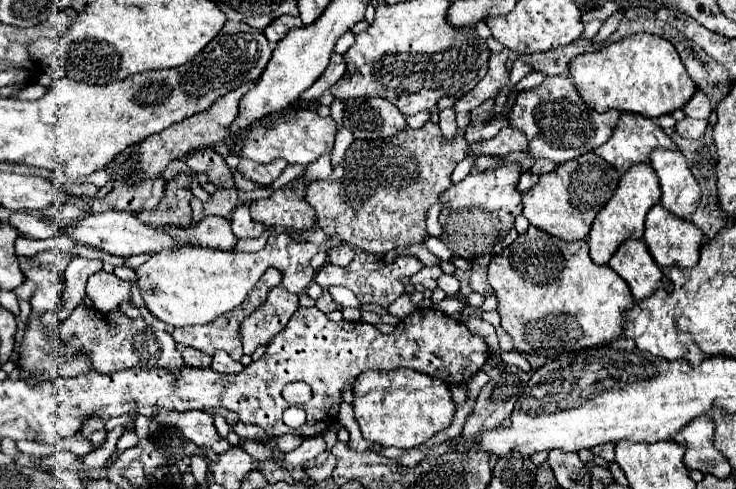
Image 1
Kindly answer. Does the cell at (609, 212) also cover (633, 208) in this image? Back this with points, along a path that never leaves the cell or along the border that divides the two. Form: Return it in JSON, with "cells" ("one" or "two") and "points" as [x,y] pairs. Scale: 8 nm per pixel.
{"cells":"one","points":[[620,208],[629,211]]}

